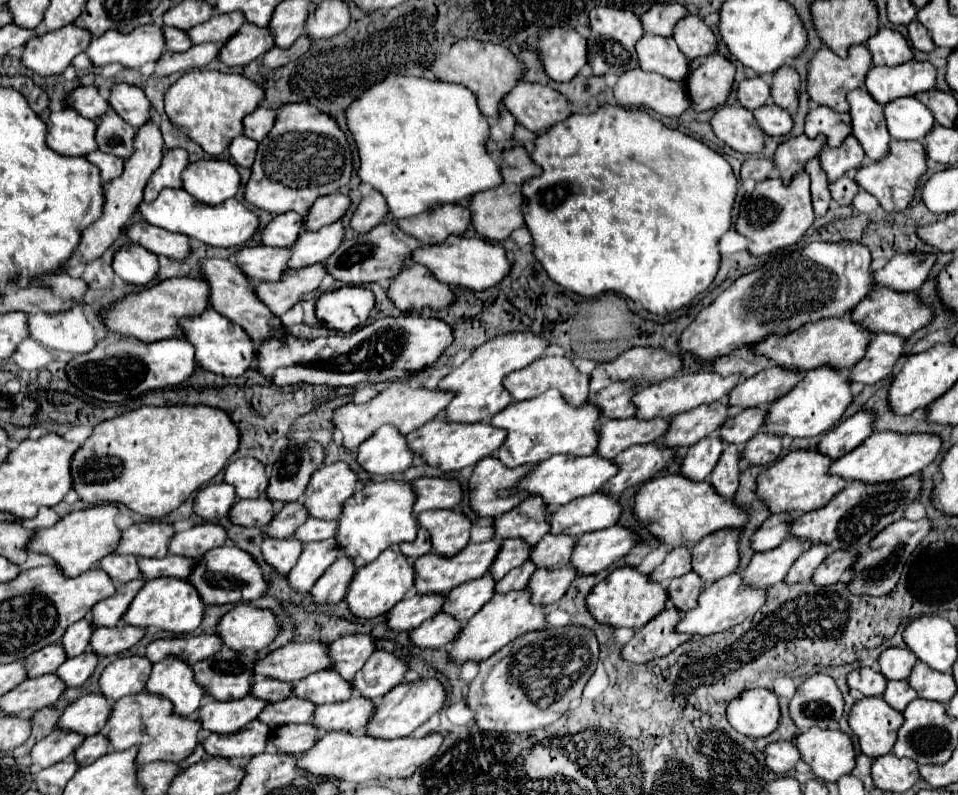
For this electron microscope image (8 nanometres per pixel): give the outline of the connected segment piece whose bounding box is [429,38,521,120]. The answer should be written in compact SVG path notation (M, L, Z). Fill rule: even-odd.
M459 40L451 46L451 50L443 56L439 56L439 60L435 60L435 64L431 64L429 72L443 82L455 82L455 84L463 84L465 88L469 88L471 92L475 92L477 96L477 104L479 110L483 112L483 116L495 120L499 114L499 104L501 98L515 86L515 82L521 78L521 66L517 62L517 58L503 46L491 44L491 42L481 42L481 40Z

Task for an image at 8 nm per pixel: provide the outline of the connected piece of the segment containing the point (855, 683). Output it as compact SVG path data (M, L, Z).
M857 668L847 676L849 688L859 690L863 696L881 696L885 690L885 676L873 668Z

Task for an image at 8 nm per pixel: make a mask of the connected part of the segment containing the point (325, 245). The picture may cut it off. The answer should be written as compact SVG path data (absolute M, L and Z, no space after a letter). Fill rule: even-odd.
M335 222L319 228L317 232L303 230L293 244L289 268L303 268L327 260L343 242L343 224Z

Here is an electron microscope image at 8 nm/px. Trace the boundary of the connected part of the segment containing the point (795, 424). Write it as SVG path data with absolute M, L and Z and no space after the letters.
M813 368L805 374L805 378L783 398L775 400L769 406L765 426L769 432L779 436L817 436L833 428L845 414L845 408L853 402L851 380L847 372L835 372L833 368Z

